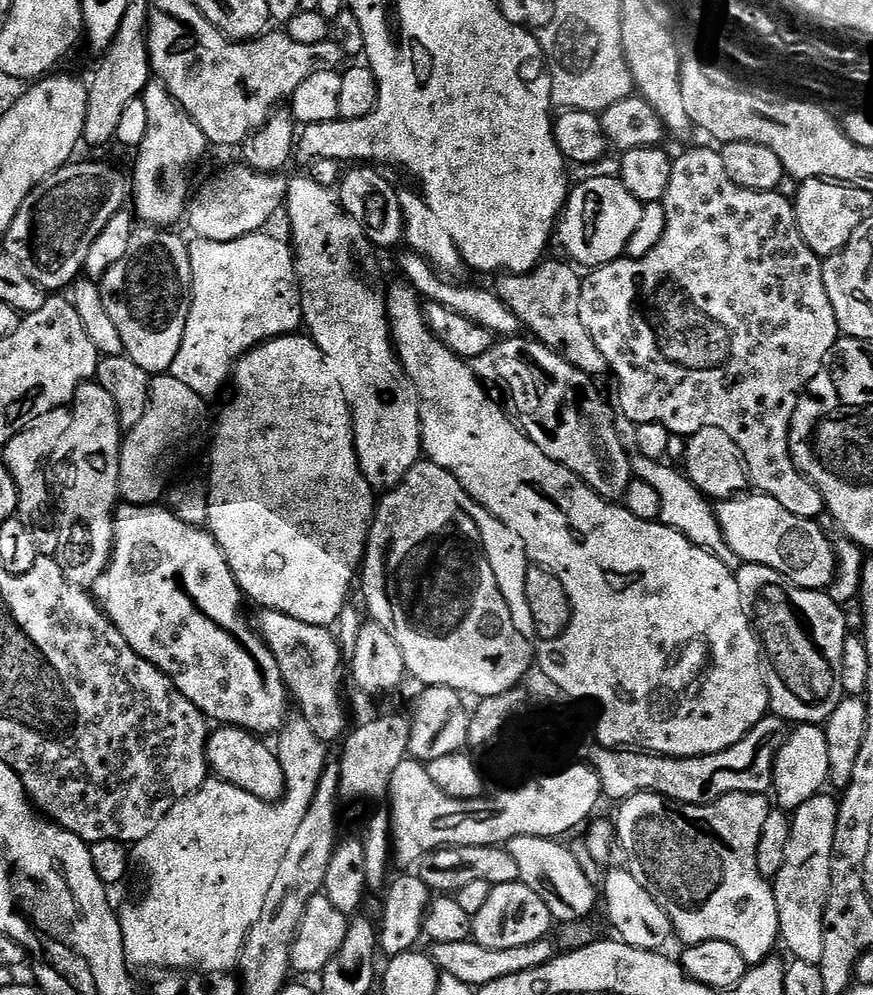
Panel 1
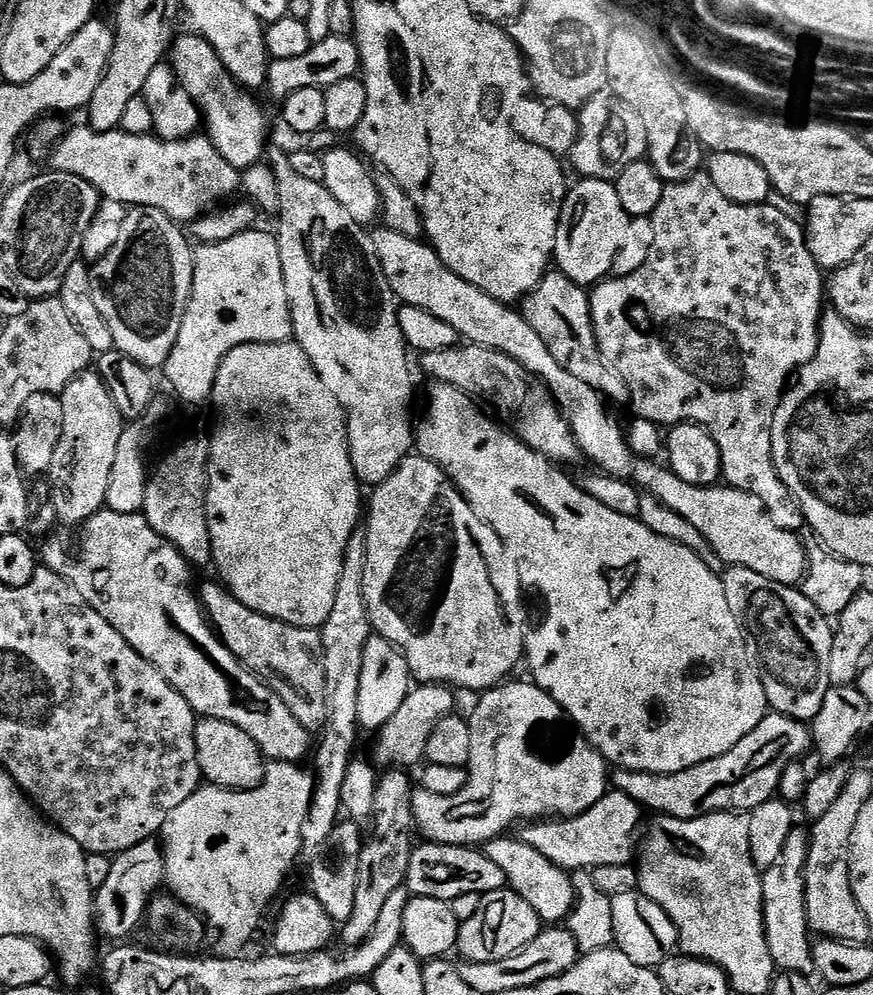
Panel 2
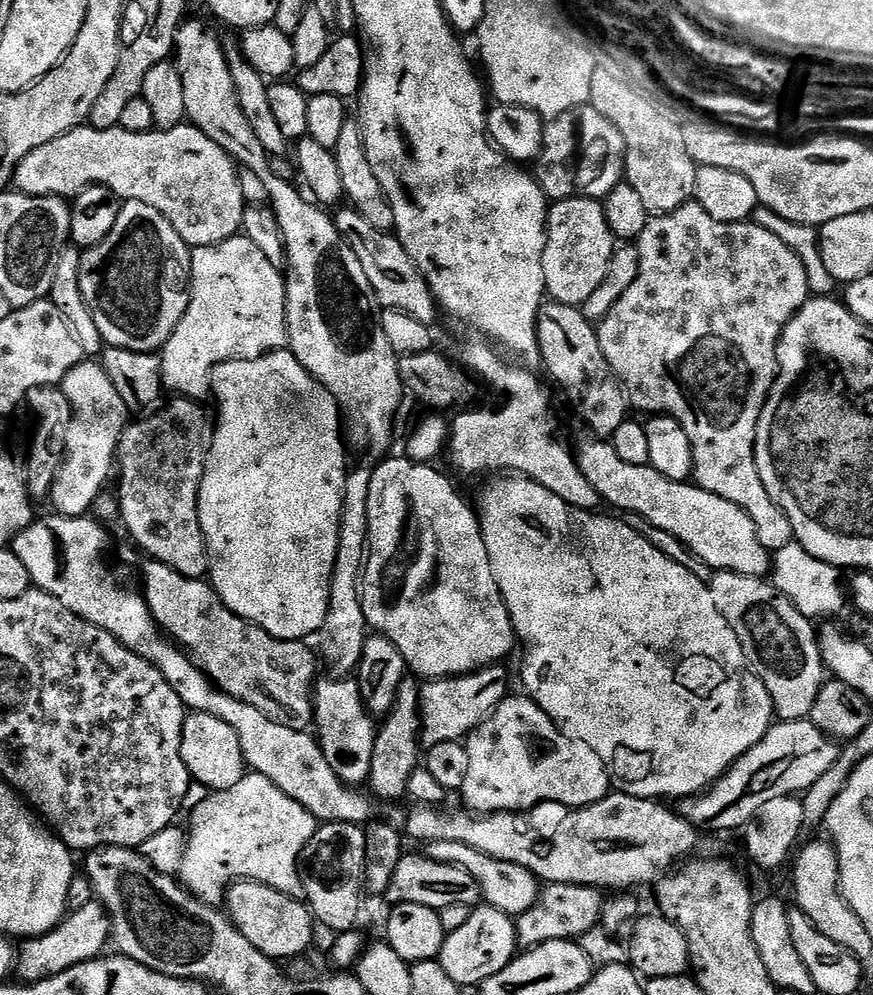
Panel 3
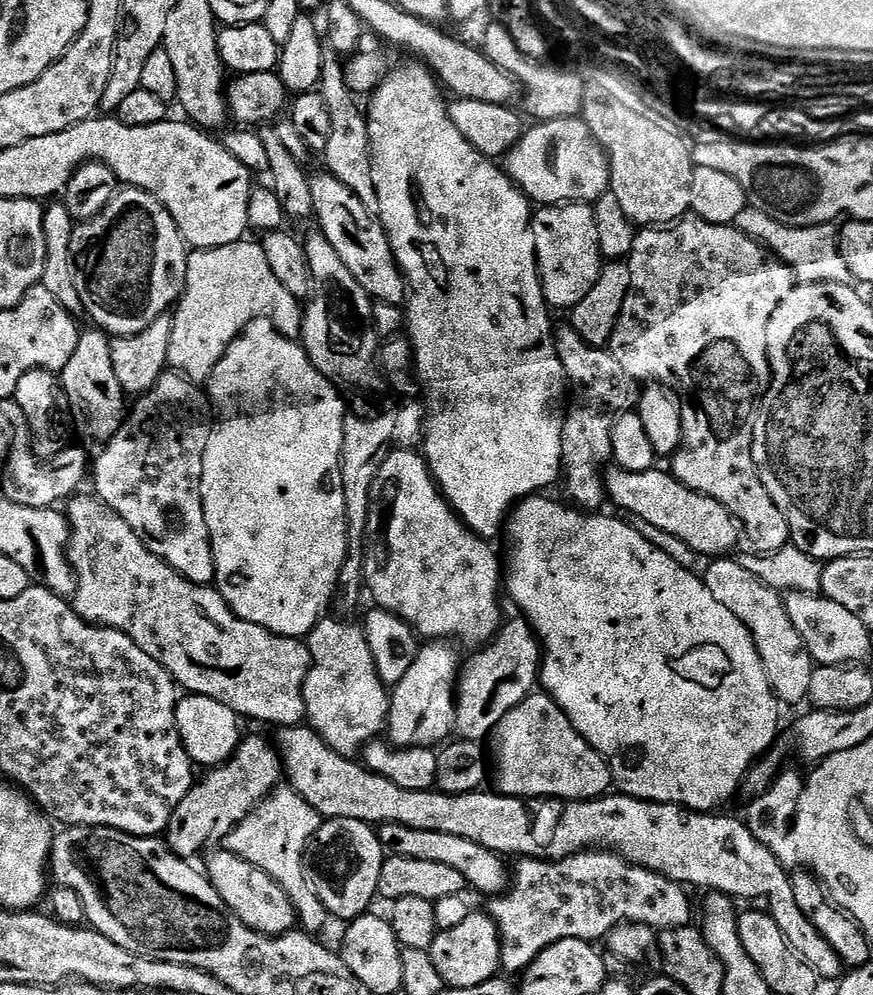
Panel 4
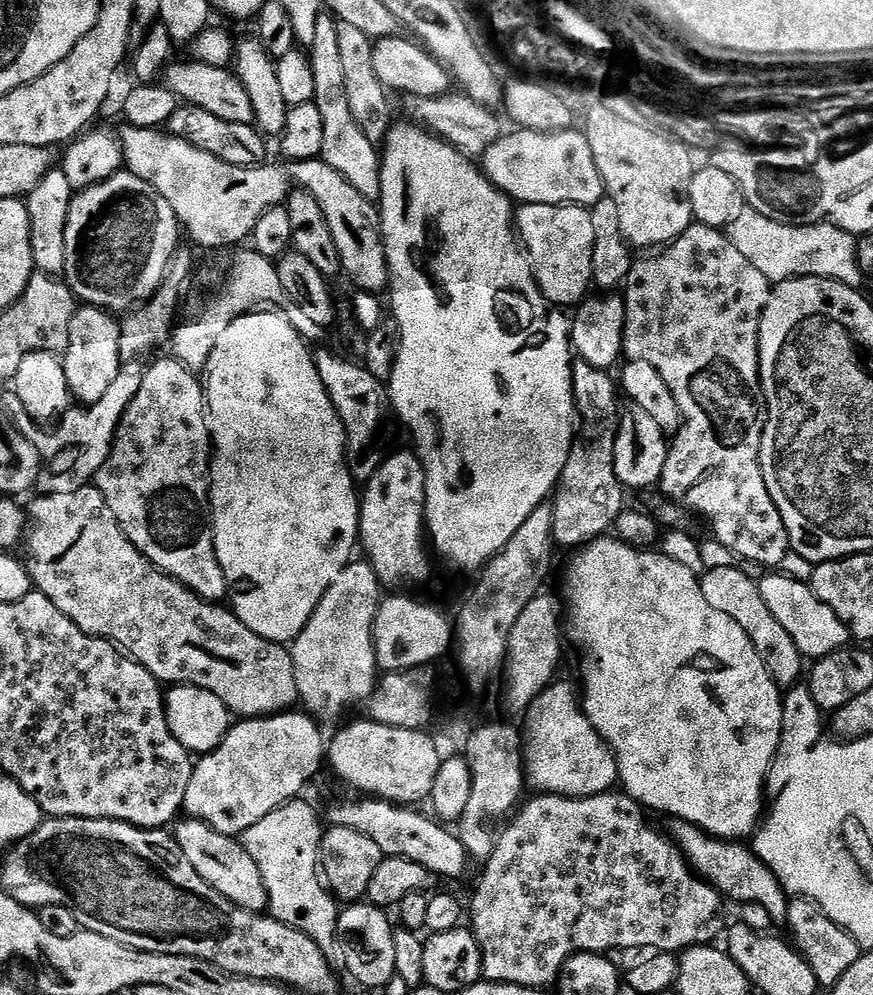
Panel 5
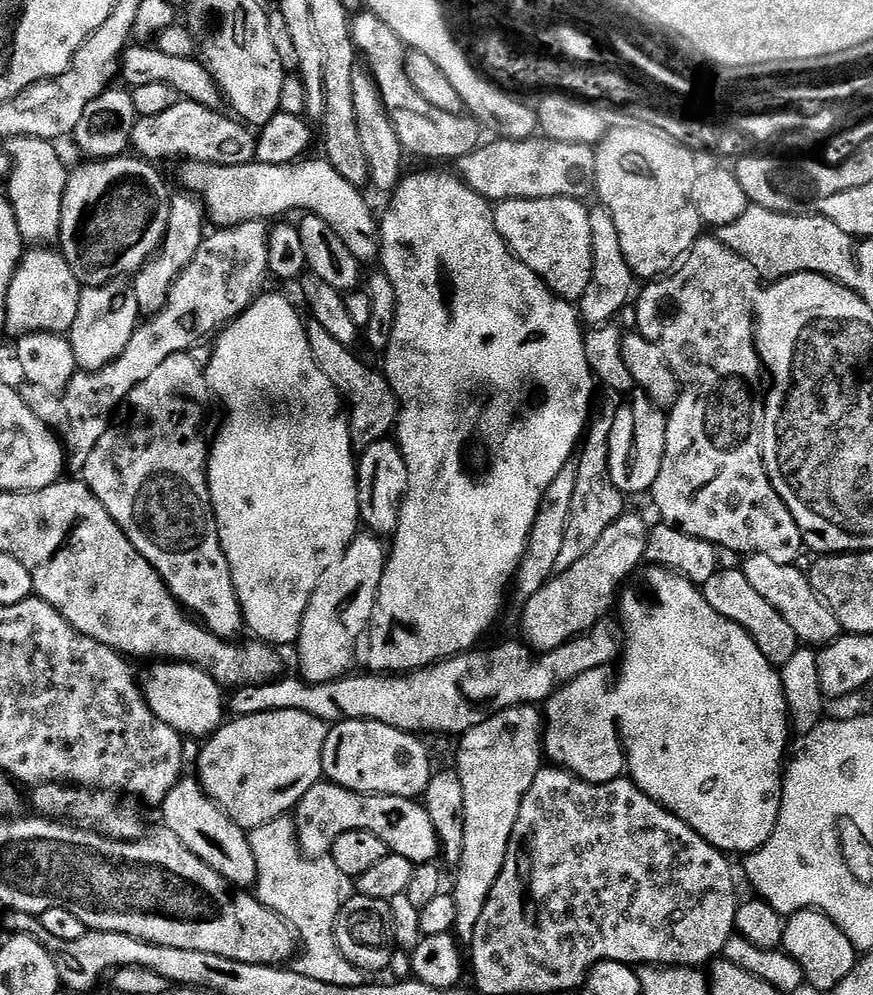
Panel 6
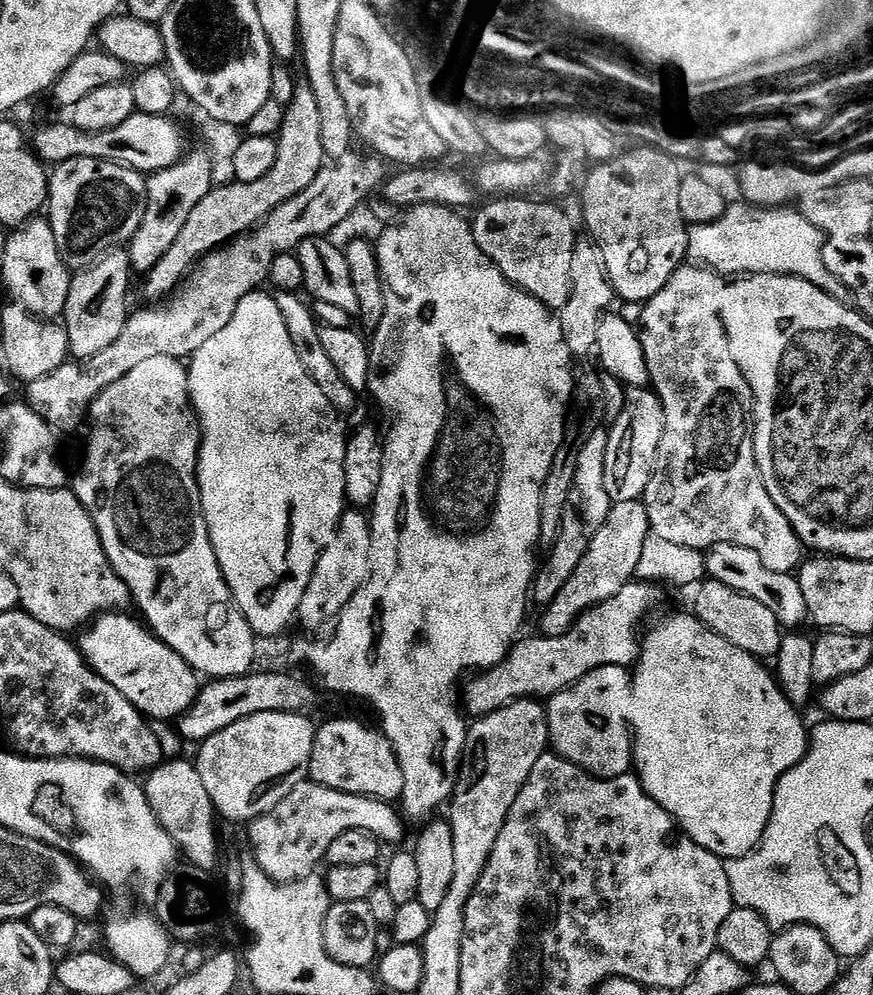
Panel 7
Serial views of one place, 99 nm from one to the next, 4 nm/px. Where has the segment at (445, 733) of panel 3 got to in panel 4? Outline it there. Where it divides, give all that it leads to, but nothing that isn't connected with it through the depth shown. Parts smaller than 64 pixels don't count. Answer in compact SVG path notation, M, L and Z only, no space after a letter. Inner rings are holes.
M517 618L503 625L494 639L483 645L461 667L456 685L456 730L462 740L484 742L496 731L498 722L537 691L542 663L542 645L532 625Z

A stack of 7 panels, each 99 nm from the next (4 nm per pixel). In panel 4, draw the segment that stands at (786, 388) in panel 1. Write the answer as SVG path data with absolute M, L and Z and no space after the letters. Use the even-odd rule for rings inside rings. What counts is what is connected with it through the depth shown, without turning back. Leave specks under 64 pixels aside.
M697 214L689 215L687 218L681 218L671 226L648 226L643 229L637 235L636 245L633 246L630 253L630 265L632 267L633 272L633 286L630 288L629 296L625 300L625 306L622 308L620 320L617 322L616 332L611 336L610 343L610 351L612 353L612 357L616 359L618 362L622 362L622 370L626 370L626 374L630 374L633 380L637 382L651 382L654 384L662 384L664 387L668 388L672 391L679 399L682 401L682 415L684 417L684 439L682 441L683 450L676 453L675 456L671 457L670 460L670 471L673 476L676 477L677 480L682 481L684 485L690 490L694 490L698 494L702 494L703 496L709 496L710 498L714 498L718 501L722 506L726 506L726 510L730 510L732 515L736 517L737 520L740 521L743 531L746 533L746 540L753 544L755 551L760 554L769 554L779 551L780 548L787 546L790 542L790 533L788 531L788 523L786 522L786 518L783 516L782 512L779 510L778 506L772 501L770 498L770 494L766 490L766 486L762 482L762 478L760 477L760 470L758 467L758 456L754 451L752 453L752 447L757 447L758 444L758 429L762 424L762 413L766 408L766 401L768 399L768 391L772 384L772 370L771 364L768 361L768 352L767 352L767 331L770 325L771 315L774 314L776 310L778 310L778 306L783 300L789 299L791 297L794 289L798 284L798 279L795 272L792 271L791 268L788 267L787 264L784 263L783 260L780 259L779 256L773 254L766 248L760 241L755 240L752 236L747 236L746 233L741 232L739 228L735 226L729 226L727 224L712 224L710 221L706 221Z

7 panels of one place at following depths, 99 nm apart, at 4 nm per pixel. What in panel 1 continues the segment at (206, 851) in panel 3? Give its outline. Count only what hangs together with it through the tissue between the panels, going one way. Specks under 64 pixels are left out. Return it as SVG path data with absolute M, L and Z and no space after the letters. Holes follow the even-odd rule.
M299 714L293 716L293 720L292 717L285 719L283 729L278 736L281 746L284 747L284 756L282 752L284 794L279 802L259 800L250 794L241 792L239 788L233 788L232 785L227 784L224 780L212 778L205 783L204 787L198 789L194 795L189 796L187 800L181 800L173 808L172 813L158 826L158 830L154 830L154 834L142 838L134 845L135 859L137 856L140 859L141 866L144 867L144 876L148 879L149 888L148 893L141 898L140 905L137 908L132 908L125 916L121 915L119 917L122 938L124 939L124 954L128 957L129 965L136 967L137 964L140 968L164 968L160 970L199 970L204 974L224 974L237 967L240 952L244 949L244 943L254 926L254 922L258 922L258 918L262 918L262 906L266 906L266 894L270 894L270 886L274 886L274 878L278 875L278 866L282 866L282 858L286 858L286 850L290 850L290 842L294 839L298 826L302 826L302 818L306 818L306 810L318 790L318 782L322 778L322 774L330 762L328 760L329 749L316 737L314 730L310 730L310 722L306 722L303 716ZM211 888L213 894L220 900L207 900L208 891Z

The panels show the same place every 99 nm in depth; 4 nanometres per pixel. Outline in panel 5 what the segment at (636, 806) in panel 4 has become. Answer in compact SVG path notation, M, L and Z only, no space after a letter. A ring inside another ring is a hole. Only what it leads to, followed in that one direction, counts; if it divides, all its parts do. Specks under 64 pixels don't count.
M672 820L671 839L679 849L681 855L688 862L697 876L708 881L721 897L737 900L737 905L758 903L766 908L773 925L783 925L788 919L788 901L790 899L778 878L756 857L751 847L730 840L717 840L715 836L708 835L698 826L685 820Z

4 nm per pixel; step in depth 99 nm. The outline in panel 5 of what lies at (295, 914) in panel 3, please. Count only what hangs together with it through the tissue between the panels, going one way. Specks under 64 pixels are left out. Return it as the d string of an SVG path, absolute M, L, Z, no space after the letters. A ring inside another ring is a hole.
M191 818L181 819L175 828L174 840L179 851L183 852L190 866L194 866L196 873L210 887L218 890L218 894L222 894L231 904L237 904L248 912L260 914L269 907L270 890L265 887L262 874L259 873L254 859L250 858L250 854L237 837L215 832L203 820Z

